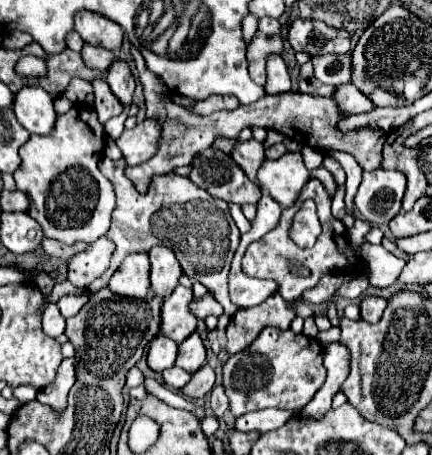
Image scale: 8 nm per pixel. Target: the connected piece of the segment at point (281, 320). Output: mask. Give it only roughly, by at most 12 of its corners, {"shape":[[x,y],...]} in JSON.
{"shape":[[278,293],[238,309],[226,327],[228,355],[264,327],[288,330],[296,313]]}

